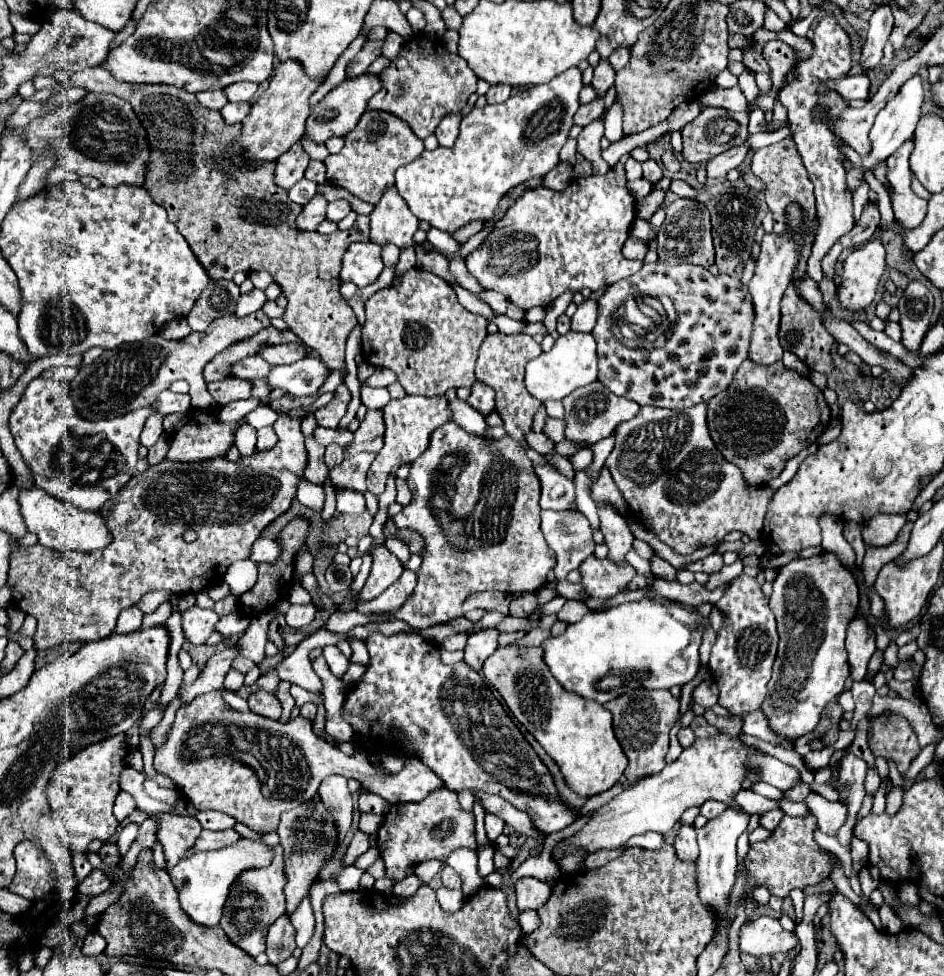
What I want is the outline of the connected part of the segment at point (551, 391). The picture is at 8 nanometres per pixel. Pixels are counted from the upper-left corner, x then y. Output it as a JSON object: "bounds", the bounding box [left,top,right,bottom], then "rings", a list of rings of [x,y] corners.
{"bounds":[525,332,599,402],"rings":[[[567,332],[559,336],[551,352],[543,352],[539,358],[527,364],[525,372],[525,386],[527,390],[541,402],[545,400],[563,400],[573,390],[587,386],[597,380],[599,374],[599,360],[597,360],[597,342],[591,332]]]}

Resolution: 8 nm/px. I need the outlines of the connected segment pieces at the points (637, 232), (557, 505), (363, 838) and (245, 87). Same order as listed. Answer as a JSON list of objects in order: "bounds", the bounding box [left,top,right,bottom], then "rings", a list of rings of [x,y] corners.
[{"bounds":[631,218,655,240],"rings":[[[637,218],[637,220],[633,222],[631,236],[641,238],[641,240],[653,240],[653,238],[655,238],[655,234],[653,234],[651,228],[649,228],[649,222],[647,222],[647,220],[641,220],[641,218]]]},{"bounds":[535,466,577,510],"rings":[[[547,466],[535,468],[537,476],[541,476],[541,506],[547,510],[577,510],[573,482]]]},{"bounds":[343,830,371,866],"rings":[[[361,830],[355,832],[355,836],[353,836],[353,840],[351,840],[349,848],[347,848],[347,854],[345,854],[345,858],[343,858],[345,866],[351,866],[363,852],[367,852],[369,844],[371,844],[371,836],[369,836],[369,834],[365,834],[365,832],[361,832]]]},{"bounds":[223,82,257,102],"rings":[[[249,82],[231,84],[229,88],[223,88],[223,92],[229,102],[249,102],[257,92],[257,84],[249,84]]]}]

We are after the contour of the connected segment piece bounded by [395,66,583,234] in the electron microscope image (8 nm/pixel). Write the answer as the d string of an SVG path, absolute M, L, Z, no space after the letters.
M575 66L569 68L567 72L561 72L551 82L537 84L517 92L503 104L495 104L495 106L487 104L485 108L473 108L463 118L461 132L453 148L439 146L431 152L425 150L417 160L401 166L395 172L395 186L399 194L407 200L411 212L419 220L427 220L431 226L451 234L471 220L483 220L483 222L489 220L495 214L497 202L511 188L531 178L541 178L559 164L559 152L567 142L569 130L573 126L573 116L581 106L579 104L581 90L583 90L583 78L581 78L581 70Z

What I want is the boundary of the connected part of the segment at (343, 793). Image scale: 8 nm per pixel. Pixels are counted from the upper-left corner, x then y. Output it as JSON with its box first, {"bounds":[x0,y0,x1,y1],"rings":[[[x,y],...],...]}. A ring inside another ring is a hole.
{"bounds":[319,776,353,844],"rings":[[[329,776],[319,786],[319,798],[333,816],[333,822],[337,828],[337,844],[341,844],[345,834],[351,828],[351,816],[353,816],[353,800],[347,788],[347,778]]]}

